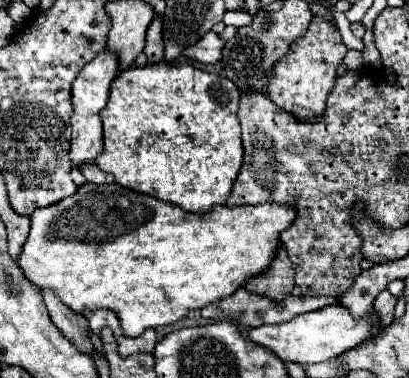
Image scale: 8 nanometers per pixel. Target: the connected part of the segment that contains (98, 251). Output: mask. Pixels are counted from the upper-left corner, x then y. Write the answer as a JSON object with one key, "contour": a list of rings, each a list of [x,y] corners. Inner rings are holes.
{"contour":[[[85,182],[83,186],[77,188],[77,192],[73,196],[69,196],[65,200],[59,200],[57,204],[51,204],[49,208],[39,208],[37,212],[33,212],[31,232],[29,232],[29,238],[23,246],[23,252],[19,254],[17,264],[23,270],[25,278],[29,278],[31,284],[35,284],[37,288],[51,288],[59,296],[59,300],[77,314],[83,314],[83,310],[95,310],[95,308],[107,308],[107,310],[115,312],[119,322],[121,322],[123,334],[133,338],[133,336],[141,336],[141,332],[145,332],[147,328],[173,324],[179,318],[183,318],[189,310],[205,308],[213,300],[221,300],[221,298],[233,294],[241,284],[245,284],[245,280],[249,276],[255,276],[255,274],[263,272],[269,266],[269,260],[273,258],[273,252],[277,250],[279,234],[285,228],[289,228],[293,218],[295,218],[293,208],[287,208],[283,204],[259,204],[259,206],[235,206],[235,208],[217,206],[217,208],[211,208],[209,212],[205,212],[205,214],[191,214],[191,212],[181,210],[175,204],[169,204],[169,202],[163,202],[163,200],[157,200],[157,198],[151,198],[151,196],[145,196],[145,194],[137,194],[137,192],[133,192],[129,188],[123,188],[115,182],[113,184],[103,184],[103,186]]]}

